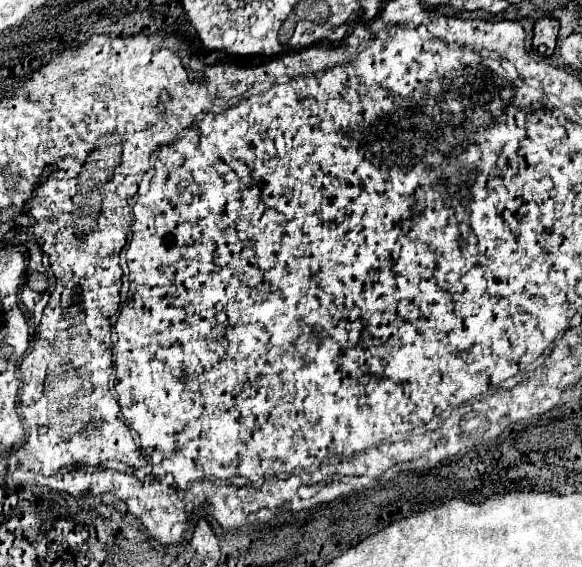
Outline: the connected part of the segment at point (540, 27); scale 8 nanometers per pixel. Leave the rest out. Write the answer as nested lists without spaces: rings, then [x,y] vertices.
[[[544,17],[538,19],[534,25],[534,39],[532,39],[532,49],[540,55],[552,55],[556,47],[556,37],[558,37],[560,23],[556,19]]]

